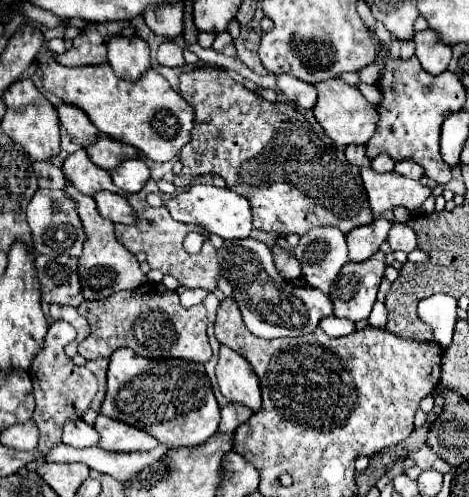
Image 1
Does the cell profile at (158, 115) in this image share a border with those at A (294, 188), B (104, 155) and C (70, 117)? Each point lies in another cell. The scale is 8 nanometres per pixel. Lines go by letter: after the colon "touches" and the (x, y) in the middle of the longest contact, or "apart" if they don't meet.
A: touches (192, 122)
B: touches (120, 140)
C: touches (83, 112)

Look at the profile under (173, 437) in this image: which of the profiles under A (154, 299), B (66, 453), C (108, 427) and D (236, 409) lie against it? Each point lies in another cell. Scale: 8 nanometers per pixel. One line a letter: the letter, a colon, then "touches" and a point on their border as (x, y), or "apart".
A: touches (155, 358)
B: touches (165, 445)
C: touches (131, 426)
D: touches (220, 419)

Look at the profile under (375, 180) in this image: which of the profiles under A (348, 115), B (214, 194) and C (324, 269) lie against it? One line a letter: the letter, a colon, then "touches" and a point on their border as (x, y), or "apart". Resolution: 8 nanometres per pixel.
A: apart
B: apart
C: apart

